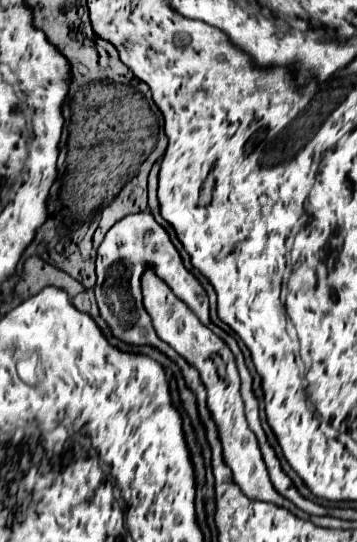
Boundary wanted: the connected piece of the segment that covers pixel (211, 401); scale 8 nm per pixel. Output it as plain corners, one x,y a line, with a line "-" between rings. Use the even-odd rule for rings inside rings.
147,270
143,274
143,304
145,304
145,310
151,316
151,322
153,322
153,328
157,332
157,336
163,342
167,342
181,358
185,358
191,366
195,366
199,370
201,382
207,390
207,406
209,406
211,416
217,424
217,434
219,434
219,440
223,444
223,460
231,468
233,480
243,490
243,494
251,500
271,502
275,506
287,508
295,516
299,516
303,520
309,520
315,526
323,526
323,519
327,516
311,516
311,514
299,510
293,502
289,502
287,498
277,494
277,490
273,488
273,484
269,480
269,474
267,474
267,468
265,468
265,462
263,462
261,452
259,452
257,438
249,430
245,414
243,414
243,400
241,400
241,394
239,394
237,366
235,366
235,358
233,358
231,350
227,350
225,342
221,342
221,338
215,336
207,326
203,326
199,322
199,318
151,270

